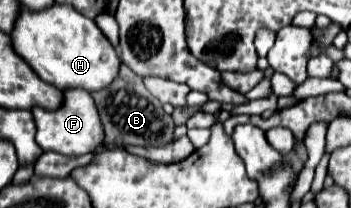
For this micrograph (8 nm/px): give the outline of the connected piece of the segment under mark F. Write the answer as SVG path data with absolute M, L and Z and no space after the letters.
M71 89L69 93L63 93L65 101L57 111L45 111L41 107L33 107L33 117L37 123L37 145L43 151L55 151L65 157L81 157L87 153L97 153L99 147L105 145L105 131L101 127L97 105L91 97L91 93L85 93L83 89Z

